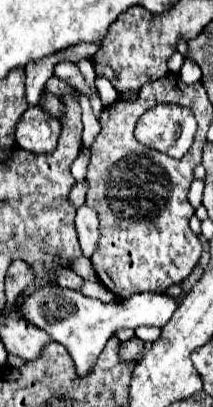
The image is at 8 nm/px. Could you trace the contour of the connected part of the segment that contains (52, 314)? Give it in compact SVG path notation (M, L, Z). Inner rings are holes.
M41 286L33 294L23 298L21 304L21 318L35 324L37 328L45 330L55 342L63 344L69 354L73 356L73 362L77 366L79 374L87 374L93 364L97 362L101 350L105 348L105 342L121 328L137 328L137 326L165 326L173 312L177 310L177 300L169 298L165 294L135 294L127 300L113 300L113 302L101 302L97 298L83 296L77 290L63 288L63 286Z

